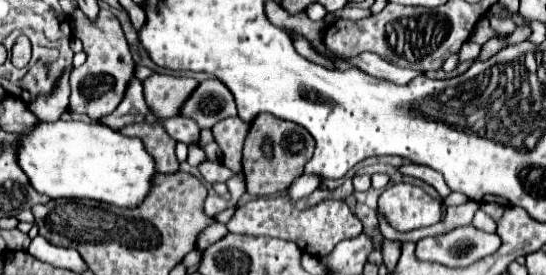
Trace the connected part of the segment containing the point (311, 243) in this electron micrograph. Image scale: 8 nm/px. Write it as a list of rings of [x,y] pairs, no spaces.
[[[283,193],[283,195],[259,197],[259,199],[253,199],[241,207],[237,207],[231,221],[227,223],[227,229],[231,233],[241,233],[241,235],[245,233],[245,235],[265,235],[265,237],[287,239],[287,241],[297,243],[303,253],[309,253],[313,257],[327,257],[329,251],[333,251],[333,247],[339,241],[359,235],[363,225],[351,213],[351,209],[345,201],[325,199],[313,207],[297,209],[295,203],[287,197],[287,193]]]

